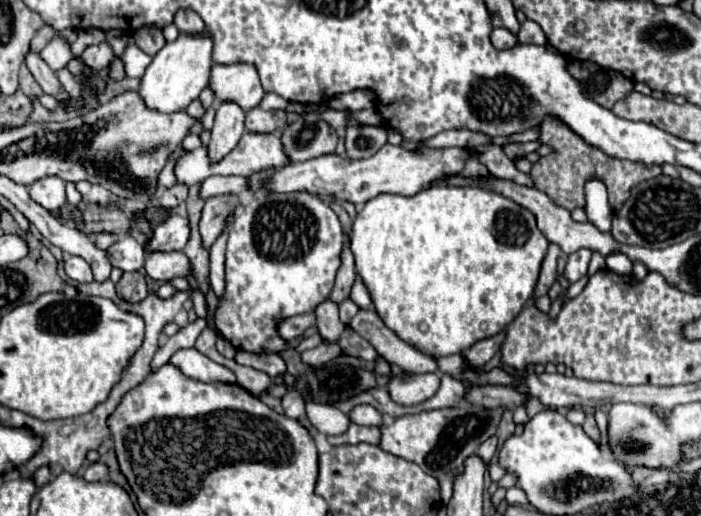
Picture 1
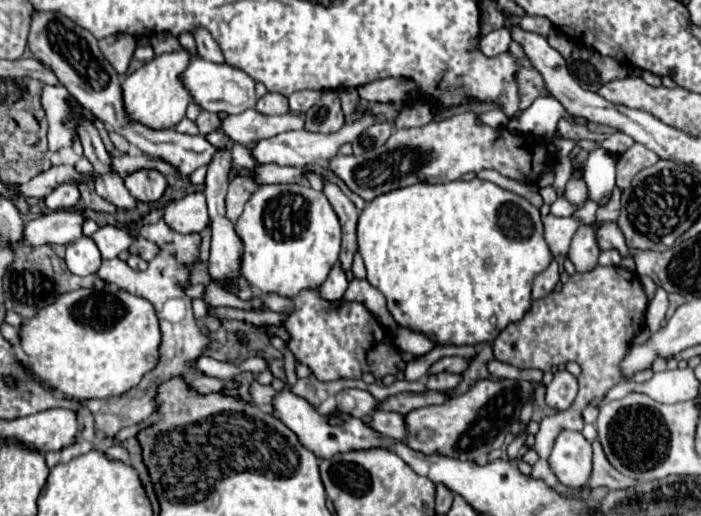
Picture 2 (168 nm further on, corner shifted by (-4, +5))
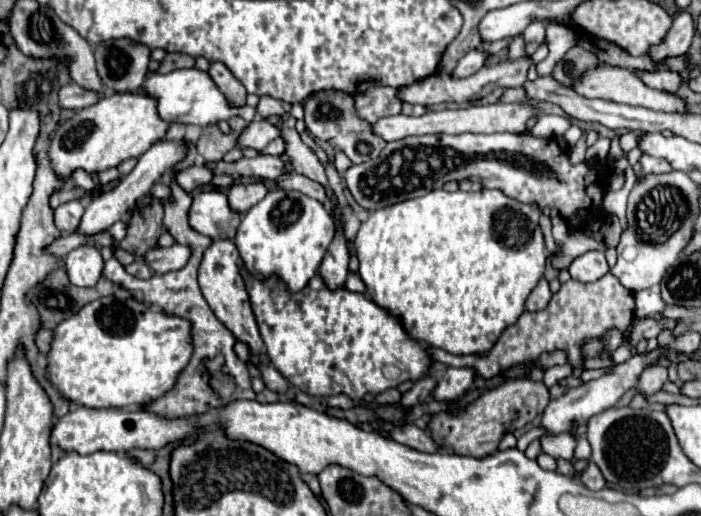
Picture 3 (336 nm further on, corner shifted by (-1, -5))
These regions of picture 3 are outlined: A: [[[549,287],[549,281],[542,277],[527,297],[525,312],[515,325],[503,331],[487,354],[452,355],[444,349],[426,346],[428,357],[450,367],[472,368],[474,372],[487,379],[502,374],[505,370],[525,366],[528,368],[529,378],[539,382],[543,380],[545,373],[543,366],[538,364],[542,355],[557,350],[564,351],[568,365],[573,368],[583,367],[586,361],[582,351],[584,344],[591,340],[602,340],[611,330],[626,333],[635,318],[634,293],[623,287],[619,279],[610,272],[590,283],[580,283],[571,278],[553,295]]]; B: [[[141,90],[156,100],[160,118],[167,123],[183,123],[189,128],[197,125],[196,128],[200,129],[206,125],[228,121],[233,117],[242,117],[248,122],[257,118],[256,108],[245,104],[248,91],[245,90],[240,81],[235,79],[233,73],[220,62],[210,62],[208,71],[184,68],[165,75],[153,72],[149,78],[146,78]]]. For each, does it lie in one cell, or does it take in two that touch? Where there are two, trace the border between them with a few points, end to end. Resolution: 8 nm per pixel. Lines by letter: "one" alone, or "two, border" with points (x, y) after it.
A: two, border (552, 295), (547, 304), (540, 310), (525, 310)
B: two, border (208, 71), (208, 75), (214, 84), (233, 104), (244, 104)

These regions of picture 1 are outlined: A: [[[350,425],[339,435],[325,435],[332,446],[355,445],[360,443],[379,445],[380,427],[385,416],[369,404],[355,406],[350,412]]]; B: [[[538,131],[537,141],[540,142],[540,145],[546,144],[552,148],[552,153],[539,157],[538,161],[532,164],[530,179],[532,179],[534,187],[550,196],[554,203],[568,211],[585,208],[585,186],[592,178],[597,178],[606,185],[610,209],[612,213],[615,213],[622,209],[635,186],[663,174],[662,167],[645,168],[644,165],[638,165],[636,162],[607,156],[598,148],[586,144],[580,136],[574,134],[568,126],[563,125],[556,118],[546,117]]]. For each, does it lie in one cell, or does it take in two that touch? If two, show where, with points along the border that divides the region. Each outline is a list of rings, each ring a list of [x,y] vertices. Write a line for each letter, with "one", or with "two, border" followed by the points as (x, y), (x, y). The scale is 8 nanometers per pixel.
A: two, border (350, 421), (359, 425), (376, 425), (379, 427)
B: one

